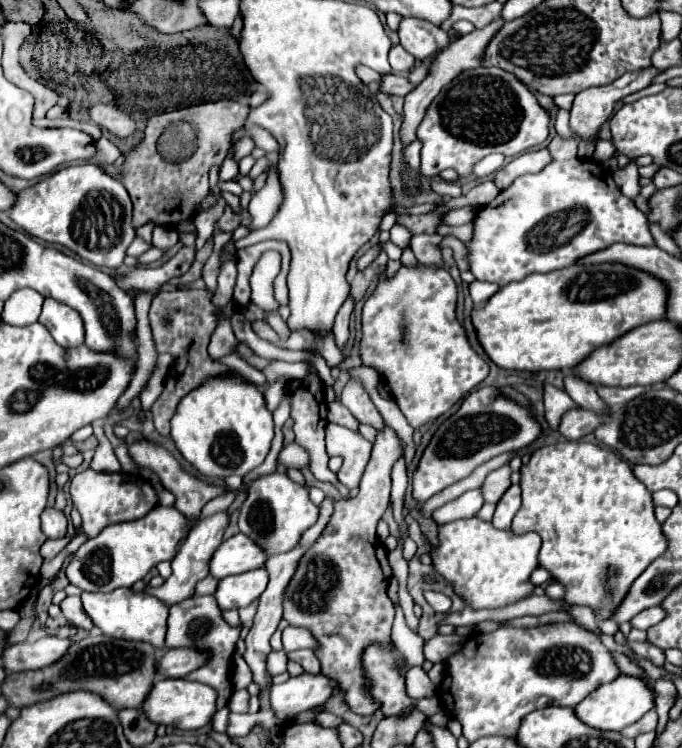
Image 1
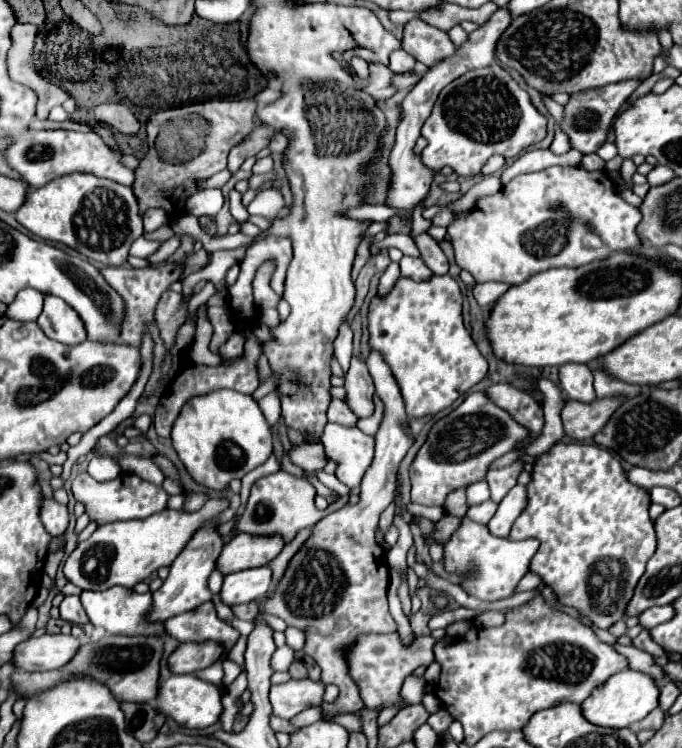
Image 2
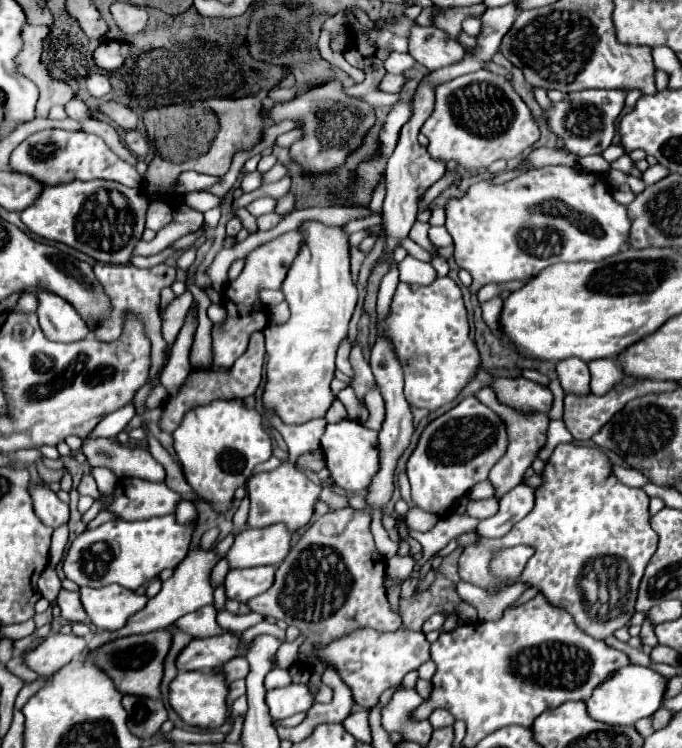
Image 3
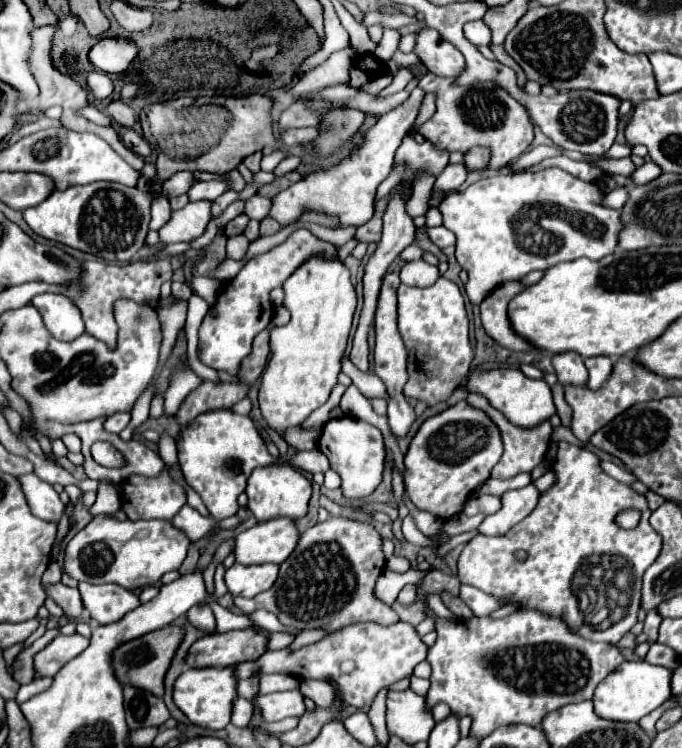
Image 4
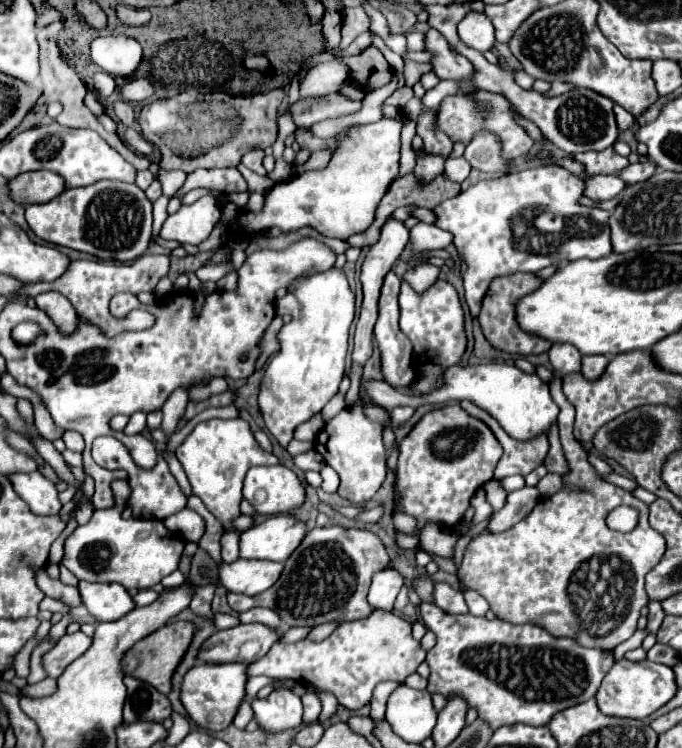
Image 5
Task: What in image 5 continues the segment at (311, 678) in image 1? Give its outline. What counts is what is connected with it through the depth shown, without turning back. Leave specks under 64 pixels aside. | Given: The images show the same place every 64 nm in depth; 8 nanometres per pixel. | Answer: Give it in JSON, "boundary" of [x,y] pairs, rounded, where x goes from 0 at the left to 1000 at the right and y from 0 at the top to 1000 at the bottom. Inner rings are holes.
{"boundary":[[[402,922],[390,933],[372,933],[370,949],[381,973],[396,979],[422,976],[443,968],[440,930],[425,922]]]}

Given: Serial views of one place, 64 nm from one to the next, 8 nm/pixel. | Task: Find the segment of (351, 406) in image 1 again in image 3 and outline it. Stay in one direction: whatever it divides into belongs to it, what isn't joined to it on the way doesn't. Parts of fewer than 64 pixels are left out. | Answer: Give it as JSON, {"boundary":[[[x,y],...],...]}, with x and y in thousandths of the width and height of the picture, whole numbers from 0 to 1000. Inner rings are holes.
{"boundary":[[[519,460],[519,468],[513,471],[513,487],[516,487],[516,495],[519,495],[519,503],[516,503],[510,516],[519,521],[525,537],[534,540],[537,524],[543,524],[551,513],[548,513],[548,503],[543,497],[540,484],[531,479],[531,468],[528,468],[525,460]]]}

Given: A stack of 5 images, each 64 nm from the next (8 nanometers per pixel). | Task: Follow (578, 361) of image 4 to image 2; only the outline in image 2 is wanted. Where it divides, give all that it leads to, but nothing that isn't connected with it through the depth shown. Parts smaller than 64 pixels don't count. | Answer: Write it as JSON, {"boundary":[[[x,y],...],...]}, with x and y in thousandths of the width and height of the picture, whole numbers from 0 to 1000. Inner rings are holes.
{"boundary":[[[827,487],[821,489],[821,519],[830,521],[830,529],[845,537],[871,537],[868,495],[859,487]]]}

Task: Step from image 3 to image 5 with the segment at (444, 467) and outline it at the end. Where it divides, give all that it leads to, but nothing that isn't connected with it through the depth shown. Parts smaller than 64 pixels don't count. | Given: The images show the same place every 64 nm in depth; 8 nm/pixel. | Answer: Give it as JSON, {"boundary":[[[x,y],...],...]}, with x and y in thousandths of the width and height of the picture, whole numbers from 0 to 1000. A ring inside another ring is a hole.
{"boundary":[[[674,540],[628,551],[587,594],[581,647],[589,660],[592,684],[607,690],[613,703],[622,698],[669,703],[672,695],[677,695],[692,660],[721,642],[733,607],[736,596],[724,578],[677,548]]]}

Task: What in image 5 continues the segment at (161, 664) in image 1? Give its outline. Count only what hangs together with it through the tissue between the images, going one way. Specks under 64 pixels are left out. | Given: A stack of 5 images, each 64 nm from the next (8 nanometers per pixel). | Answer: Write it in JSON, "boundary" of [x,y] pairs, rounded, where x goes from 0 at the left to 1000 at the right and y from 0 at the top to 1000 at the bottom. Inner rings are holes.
{"boundary":[[[352,834],[337,842],[314,845],[290,872],[290,882],[302,888],[334,885],[375,885],[399,861],[408,858],[408,845],[384,834]]]}

